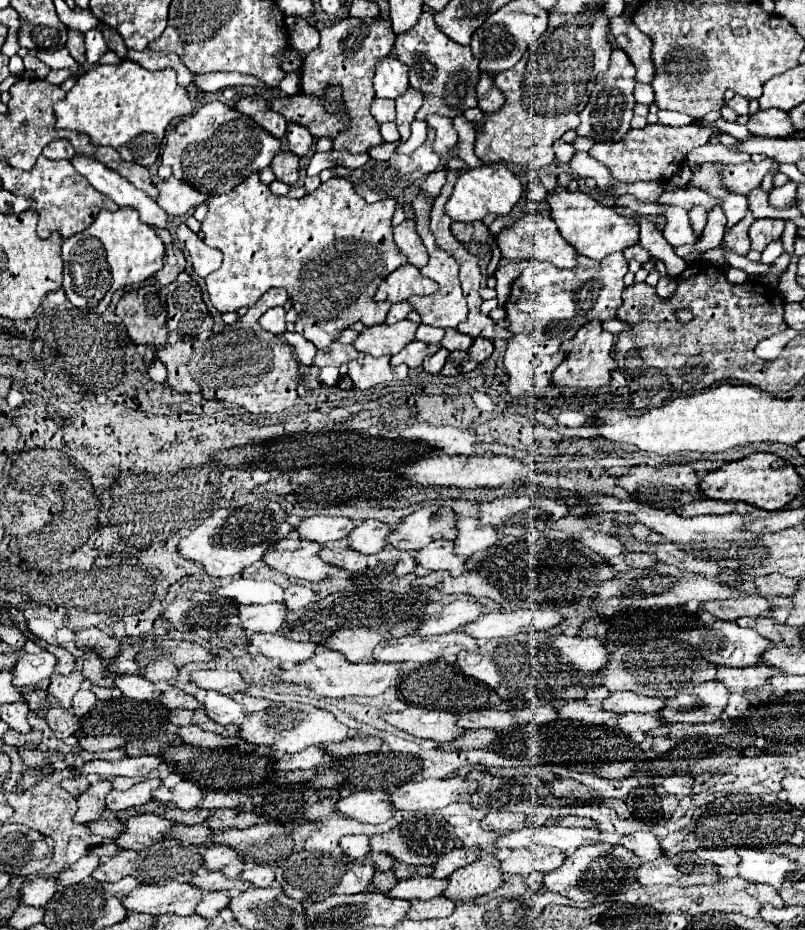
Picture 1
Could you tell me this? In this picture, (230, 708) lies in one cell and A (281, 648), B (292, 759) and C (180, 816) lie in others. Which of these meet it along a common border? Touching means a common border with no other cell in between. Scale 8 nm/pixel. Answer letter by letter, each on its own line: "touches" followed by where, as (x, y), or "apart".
A: apart
B: apart
C: apart

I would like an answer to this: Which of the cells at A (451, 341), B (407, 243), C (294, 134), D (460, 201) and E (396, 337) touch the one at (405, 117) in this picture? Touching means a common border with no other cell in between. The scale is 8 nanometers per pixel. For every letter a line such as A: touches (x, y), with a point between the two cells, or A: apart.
A: apart
B: apart
C: apart
D: apart
E: apart

